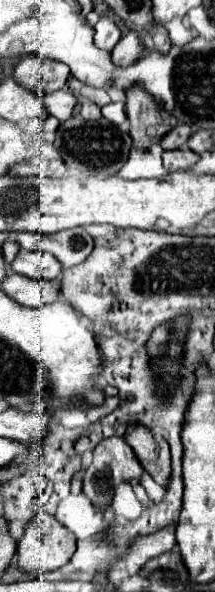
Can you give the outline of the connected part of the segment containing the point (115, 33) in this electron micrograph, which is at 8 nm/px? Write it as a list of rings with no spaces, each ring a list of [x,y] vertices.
[[[102,16],[96,22],[94,30],[96,30],[96,40],[94,42],[100,48],[106,48],[106,50],[112,50],[118,44],[118,40],[122,38],[122,30],[118,28],[118,24],[110,16]]]

